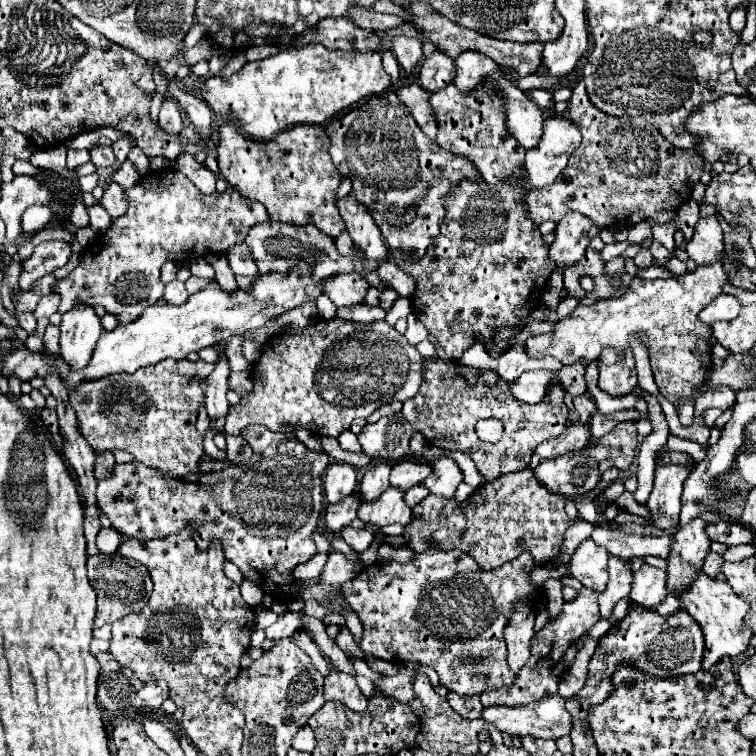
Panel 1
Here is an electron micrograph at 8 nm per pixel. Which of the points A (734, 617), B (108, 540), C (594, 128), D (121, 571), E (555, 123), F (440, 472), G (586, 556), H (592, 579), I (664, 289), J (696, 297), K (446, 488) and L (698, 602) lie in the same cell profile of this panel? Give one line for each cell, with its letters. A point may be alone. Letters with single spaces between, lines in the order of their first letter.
A L
B
C
D
E
F K
G H
I J

